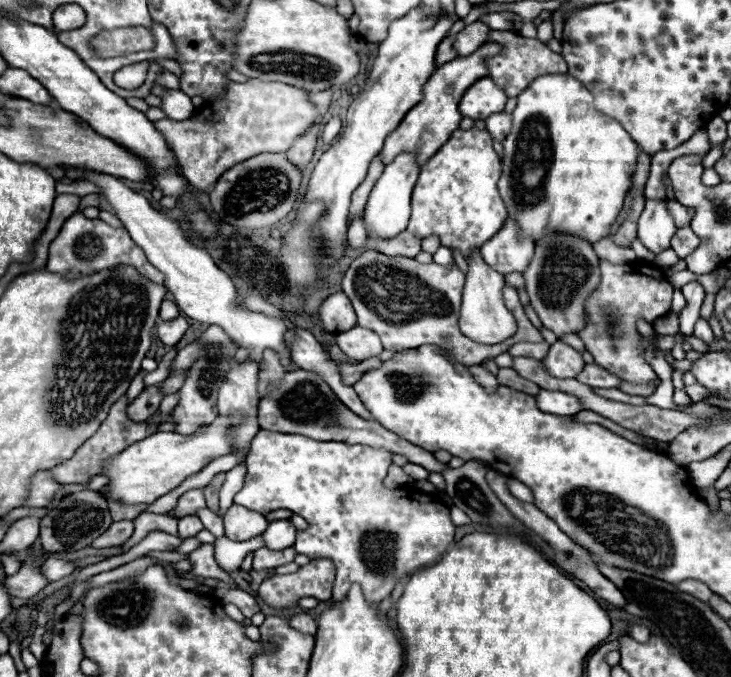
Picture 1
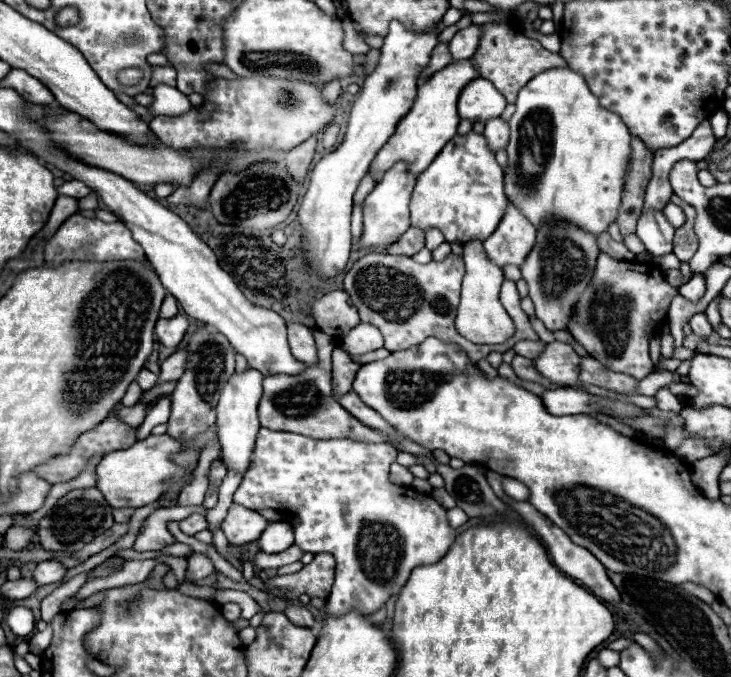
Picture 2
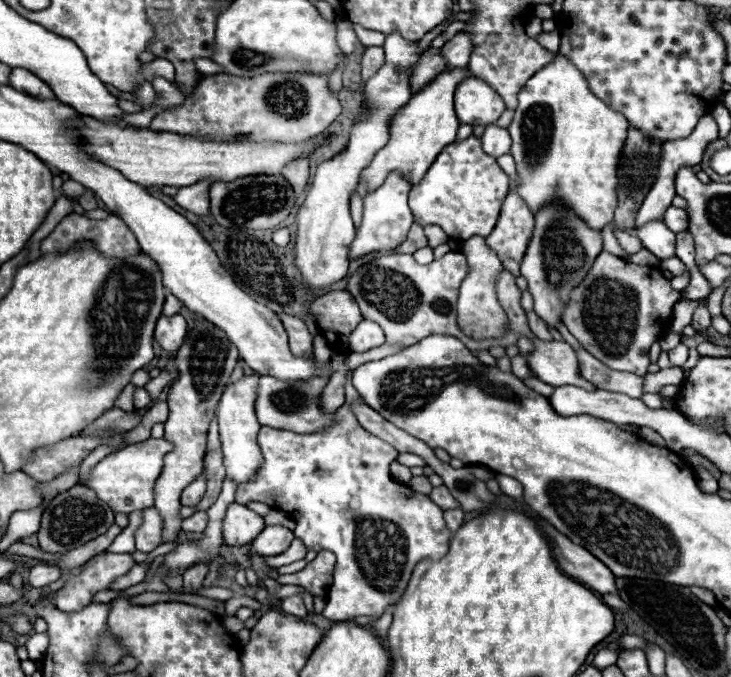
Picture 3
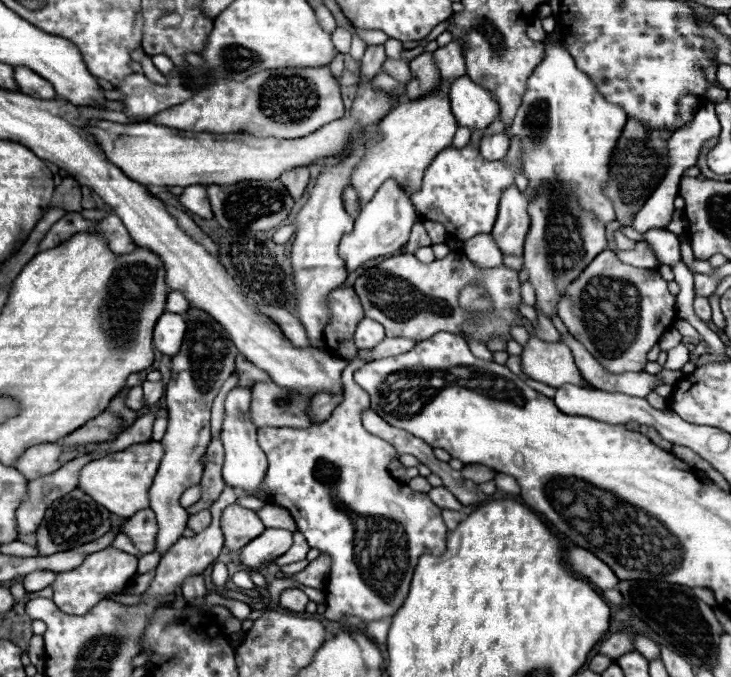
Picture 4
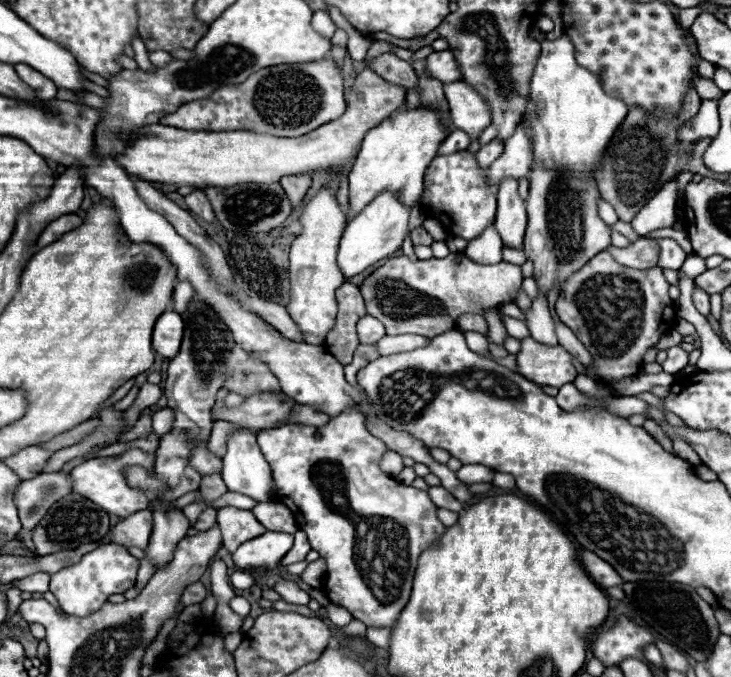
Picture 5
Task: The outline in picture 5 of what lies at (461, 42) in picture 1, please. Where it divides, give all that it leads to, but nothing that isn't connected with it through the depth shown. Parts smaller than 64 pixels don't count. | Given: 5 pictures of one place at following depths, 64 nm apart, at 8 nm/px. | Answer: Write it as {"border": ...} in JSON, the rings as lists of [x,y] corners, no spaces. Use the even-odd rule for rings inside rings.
{"border":[[[442,50],[442,52],[432,52],[426,58],[426,68],[430,70],[430,74],[448,84],[448,82],[456,82],[460,80],[460,66],[456,66],[456,58],[452,54],[452,50]]]}

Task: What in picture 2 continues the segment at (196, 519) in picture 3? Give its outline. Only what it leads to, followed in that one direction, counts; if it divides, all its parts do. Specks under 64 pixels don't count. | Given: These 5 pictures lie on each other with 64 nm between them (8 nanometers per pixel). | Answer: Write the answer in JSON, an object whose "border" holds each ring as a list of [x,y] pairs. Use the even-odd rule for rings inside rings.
{"border":[[[192,514],[192,516],[184,518],[184,520],[180,520],[180,530],[184,534],[188,534],[188,536],[194,536],[196,532],[202,532],[206,528],[208,528],[208,524],[206,524],[204,516],[200,516],[200,514]]]}

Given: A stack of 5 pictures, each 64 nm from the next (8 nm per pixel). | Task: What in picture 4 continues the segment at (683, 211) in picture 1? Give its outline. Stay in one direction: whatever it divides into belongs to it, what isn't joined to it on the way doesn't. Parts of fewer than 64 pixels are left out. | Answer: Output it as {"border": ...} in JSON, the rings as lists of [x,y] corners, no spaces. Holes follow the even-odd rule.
{"border":[[[675,209],[674,212],[672,212],[672,220],[670,220],[666,229],[676,235],[681,235],[687,230],[687,227],[688,220],[686,216],[684,216],[684,212],[682,212],[682,210]]]}

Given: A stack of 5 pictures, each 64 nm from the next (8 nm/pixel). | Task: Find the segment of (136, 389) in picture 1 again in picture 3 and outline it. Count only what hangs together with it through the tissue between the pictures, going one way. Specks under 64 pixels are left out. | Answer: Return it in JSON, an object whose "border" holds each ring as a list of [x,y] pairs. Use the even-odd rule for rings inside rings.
{"border":[[[128,384],[126,388],[124,388],[124,392],[118,396],[118,400],[116,400],[116,408],[122,408],[122,410],[126,410],[126,412],[132,412],[134,410],[134,390],[136,390],[136,386],[134,384]]]}

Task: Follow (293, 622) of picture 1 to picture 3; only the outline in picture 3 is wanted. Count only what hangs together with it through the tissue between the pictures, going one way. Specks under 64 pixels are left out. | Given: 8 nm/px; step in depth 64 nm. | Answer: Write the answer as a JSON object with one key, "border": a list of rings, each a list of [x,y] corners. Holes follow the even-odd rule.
{"border":[[[298,594],[296,596],[290,596],[290,598],[284,598],[282,600],[282,610],[286,614],[296,616],[298,620],[304,620],[308,616],[308,610],[306,610],[306,606],[304,606],[304,602],[302,602],[302,598]]]}

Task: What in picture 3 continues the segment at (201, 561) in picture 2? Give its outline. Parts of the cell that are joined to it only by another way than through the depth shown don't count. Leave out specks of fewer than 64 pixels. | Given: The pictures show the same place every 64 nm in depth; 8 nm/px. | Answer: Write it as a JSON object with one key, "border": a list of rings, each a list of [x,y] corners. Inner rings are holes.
{"border":[[[196,564],[184,572],[184,588],[186,590],[196,590],[202,586],[204,576],[208,574],[208,564]]]}

